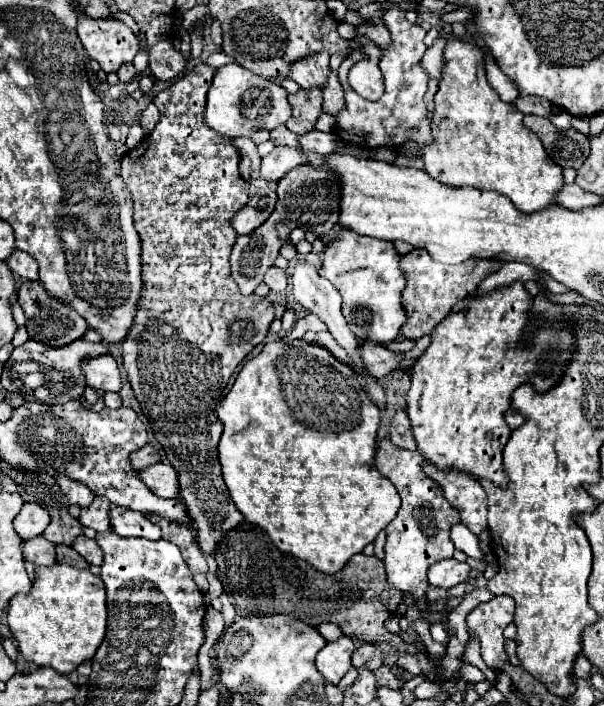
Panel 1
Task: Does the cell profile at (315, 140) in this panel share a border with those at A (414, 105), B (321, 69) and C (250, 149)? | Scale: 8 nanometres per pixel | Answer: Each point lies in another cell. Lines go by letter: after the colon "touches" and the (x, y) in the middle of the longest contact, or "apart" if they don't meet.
A: touches (338, 135)
B: apart
C: apart

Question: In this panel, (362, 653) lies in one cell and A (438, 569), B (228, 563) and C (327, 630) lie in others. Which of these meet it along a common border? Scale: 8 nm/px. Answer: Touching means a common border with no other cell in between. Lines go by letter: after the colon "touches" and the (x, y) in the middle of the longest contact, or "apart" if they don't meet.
A: apart
B: touches (371, 643)
C: apart

